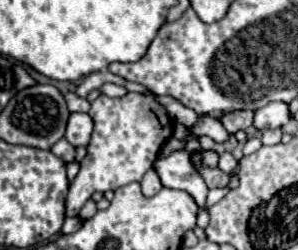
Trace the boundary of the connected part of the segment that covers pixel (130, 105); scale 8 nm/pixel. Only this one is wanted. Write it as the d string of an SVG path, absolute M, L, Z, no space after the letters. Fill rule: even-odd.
M127 93L123 97L99 95L89 109L95 123L91 141L87 145L87 155L79 163L79 173L69 185L67 195L67 217L77 217L79 209L95 191L119 189L127 183L141 181L147 169L153 165L163 143L173 133L173 121L167 109L151 93ZM169 121L169 123L167 123Z

